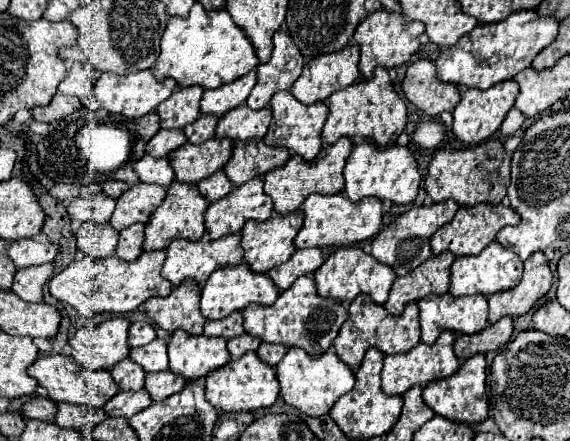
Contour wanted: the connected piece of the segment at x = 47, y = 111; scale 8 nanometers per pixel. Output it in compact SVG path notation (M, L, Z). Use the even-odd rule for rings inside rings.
M56 93L48 105L44 105L44 107L34 107L34 109L32 109L32 117L34 117L36 121L52 123L52 121L56 121L56 119L62 119L62 117L70 115L70 113L72 113L74 109L78 109L78 107L82 107L80 99L76 99L76 97L64 97L64 95L60 95L60 93Z

